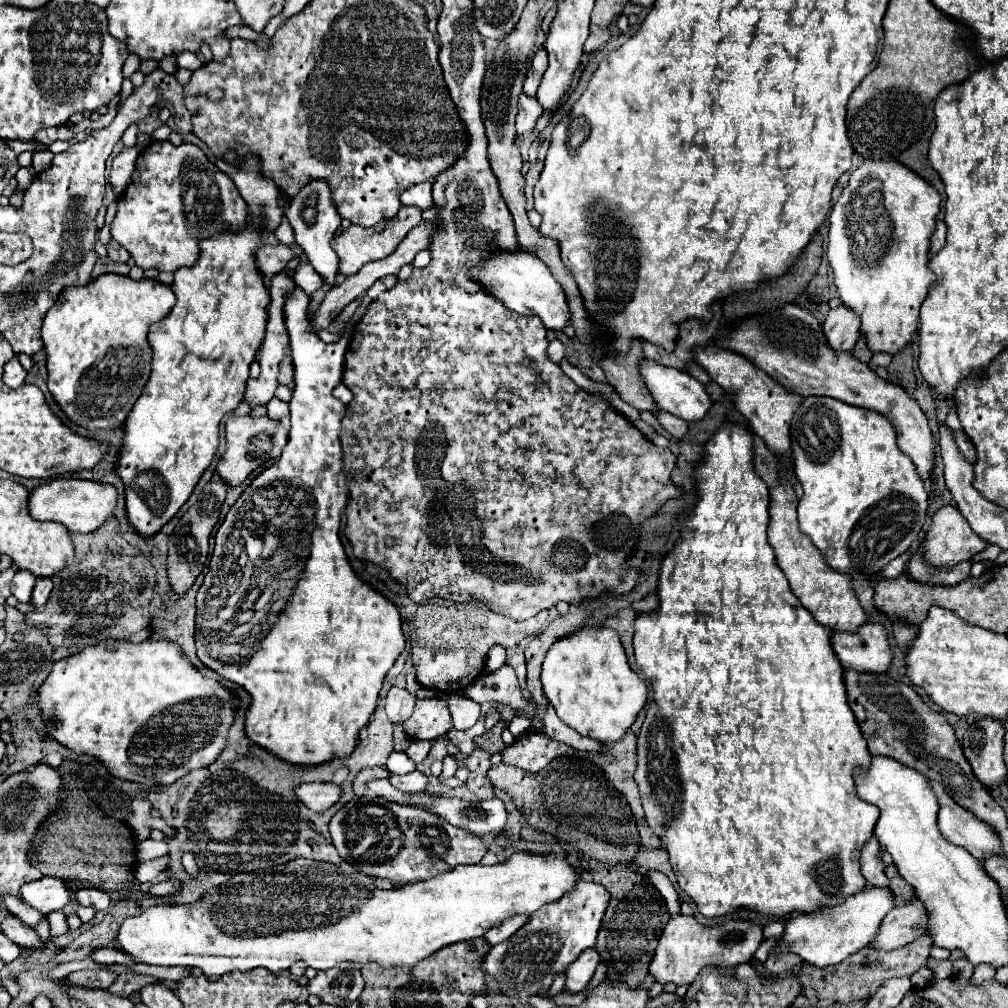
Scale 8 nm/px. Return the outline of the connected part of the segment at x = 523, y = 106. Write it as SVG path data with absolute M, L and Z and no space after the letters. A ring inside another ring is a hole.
M525 92L519 98L519 116L517 116L517 136L529 132L535 128L537 118L543 114L543 108L539 108L539 100L527 96Z

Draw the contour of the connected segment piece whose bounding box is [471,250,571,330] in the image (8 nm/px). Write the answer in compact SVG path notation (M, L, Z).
M519 250L517 254L503 254L487 258L479 268L471 270L475 280L479 280L493 296L497 296L507 308L517 314L539 316L549 330L563 330L571 322L569 304L561 284L555 282L549 268L537 260L533 254Z

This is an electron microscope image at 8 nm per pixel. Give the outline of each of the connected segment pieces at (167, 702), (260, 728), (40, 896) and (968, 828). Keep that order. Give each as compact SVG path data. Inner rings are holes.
M103 640L97 646L85 648L69 658L63 658L59 662L55 662L51 674L47 676L47 680L43 682L43 686L39 688L39 708L43 712L43 718L53 722L53 728L49 728L49 736L55 738L57 742L61 742L63 746L75 750L75 752L83 752L89 756L99 758L113 776L119 776L123 780L131 780L131 782L139 782L139 784L147 784L147 786L157 786L157 784L173 784L175 780L179 780L181 776L189 774L191 770L199 770L199 768L207 768L209 764L213 764L219 754L223 752L223 748L227 746L227 732L235 720L235 708L231 702L231 694L225 686L221 686L217 680L213 678L205 678L189 660L187 656L183 656L183 650L179 646L175 646L175 642L171 640L143 640L139 644L129 642L129 640Z
M295 288L285 304L285 324L291 336L295 364L295 390L289 402L289 442L279 460L255 476L255 480L241 492L215 534L209 572L197 592L195 644L197 656L205 666L243 686L251 694L251 708L245 724L247 738L291 764L315 766L333 756L347 756L353 752L359 730L375 712L383 678L405 648L405 636L401 632L399 608L355 574L339 540L341 510L349 494L347 480L341 474L343 462L339 450L339 428L347 414L347 406L333 396L333 388L342 380L351 330L347 330L339 342L325 344L311 328L307 302L309 296L301 292L301 288ZM237 514L257 524L271 524L267 528L277 530L277 536L281 538L289 534L291 556L285 564L267 568L271 582L261 596L253 596L253 562L245 560L245 552L221 550L223 544L219 544L221 538L235 540Z
M43 876L41 880L29 882L21 888L23 900L37 908L43 914L63 910L71 900L73 900L73 890L67 888L65 880Z
M929 780L929 784L939 800L937 824L945 840L957 846L963 846L967 852L971 852L979 860L983 860L983 856L1001 852L999 836L987 824L971 816L971 812L967 812L959 804L955 804L941 784L937 784L935 780Z

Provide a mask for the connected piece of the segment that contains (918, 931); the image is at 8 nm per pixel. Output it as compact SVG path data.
M915 896L903 906L895 906L881 922L881 930L871 942L879 950L897 950L909 942L915 942L927 932L929 914L925 904Z

